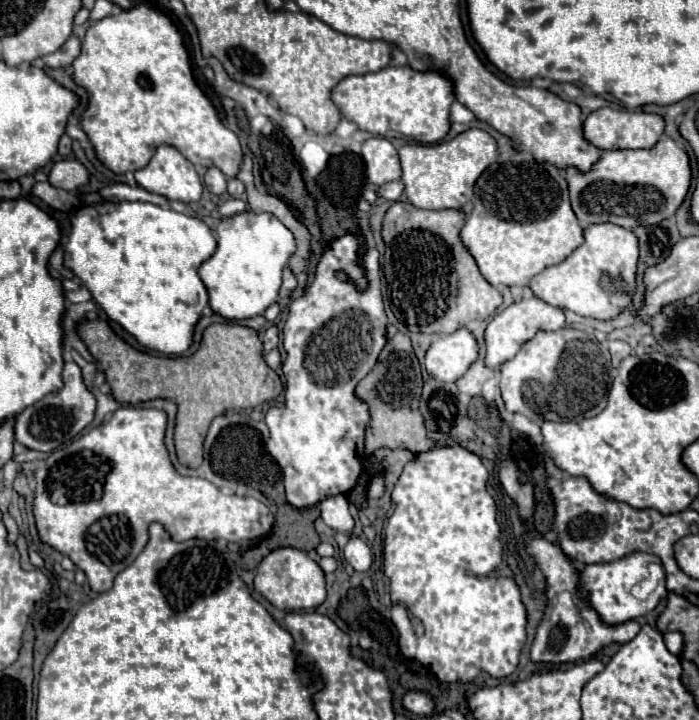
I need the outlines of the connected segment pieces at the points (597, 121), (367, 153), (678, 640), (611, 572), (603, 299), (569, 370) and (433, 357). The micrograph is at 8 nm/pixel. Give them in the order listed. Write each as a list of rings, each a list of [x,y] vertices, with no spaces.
[[[611,107],[599,108],[591,112],[583,124],[585,138],[601,150],[617,150],[617,148],[651,148],[657,144],[661,134],[665,132],[665,118],[659,114],[643,111],[629,111]]]
[[[373,136],[363,142],[361,156],[367,166],[367,178],[375,186],[401,178],[401,160],[395,146],[381,136]]]
[[[667,632],[663,634],[665,638],[665,646],[671,654],[675,656],[681,656],[681,650],[683,650],[683,634],[681,632]]]
[[[633,552],[629,556],[623,556],[623,558],[615,560],[615,562],[585,566],[579,572],[581,584],[589,592],[589,602],[597,610],[599,618],[605,624],[614,626],[615,624],[621,624],[621,622],[627,622],[627,620],[633,620],[635,616],[643,616],[643,614],[651,612],[659,604],[661,598],[665,598],[665,586],[663,584],[659,584],[657,590],[647,600],[637,600],[631,594],[631,588],[647,578],[647,560],[645,560],[645,556],[647,556],[647,552]]]
[[[605,222],[585,228],[585,242],[561,264],[545,268],[531,282],[537,298],[593,320],[613,320],[631,306],[639,262],[639,240],[633,230]]]
[[[561,328],[557,332],[541,330],[537,332],[521,350],[501,366],[501,394],[509,412],[519,412],[533,422],[569,422],[597,416],[605,404],[609,394],[609,374],[605,368],[605,358],[601,354],[599,344],[585,332],[573,328]]]
[[[461,328],[449,336],[439,336],[427,350],[425,368],[439,382],[457,382],[479,356],[475,336]]]

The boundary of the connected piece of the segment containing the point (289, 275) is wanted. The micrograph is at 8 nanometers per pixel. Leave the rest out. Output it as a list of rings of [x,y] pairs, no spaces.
[[[285,268],[285,270],[283,270],[283,284],[281,284],[279,296],[281,296],[281,298],[287,298],[295,288],[297,288],[297,278],[295,278],[295,274],[293,274],[289,268]]]

